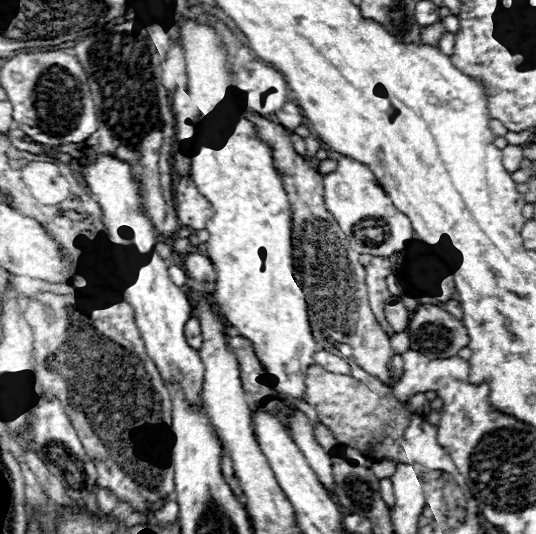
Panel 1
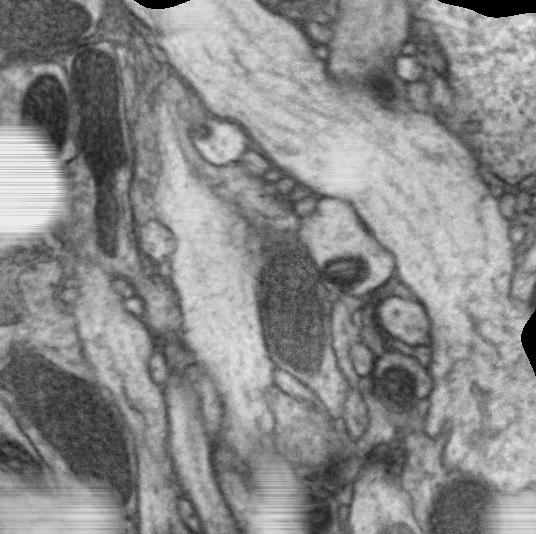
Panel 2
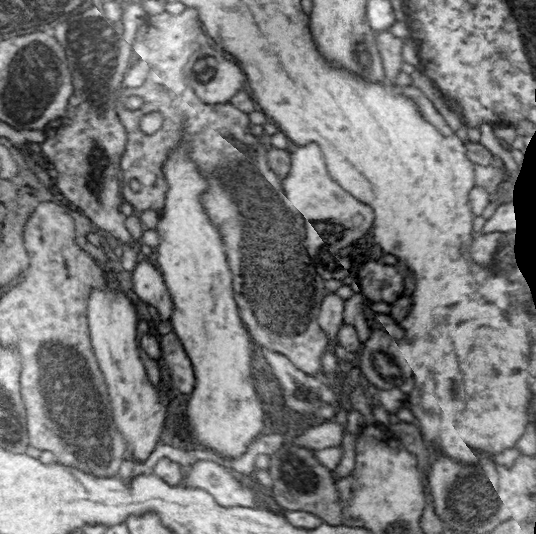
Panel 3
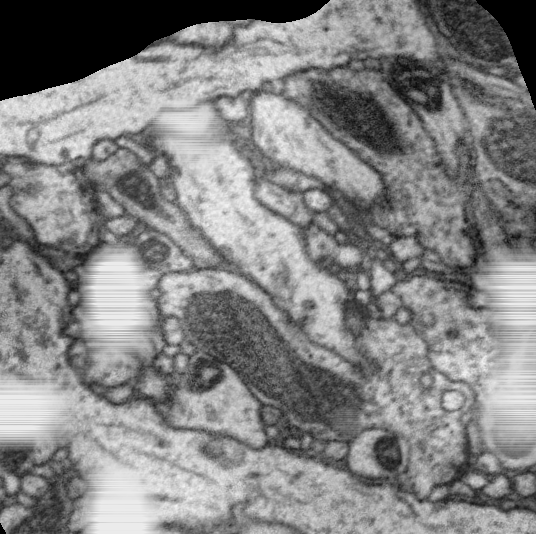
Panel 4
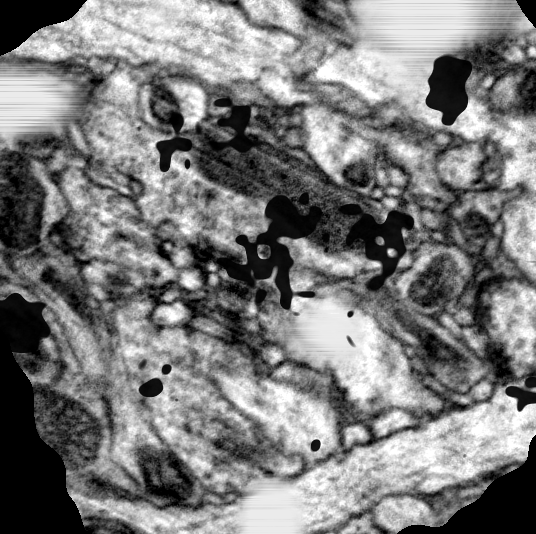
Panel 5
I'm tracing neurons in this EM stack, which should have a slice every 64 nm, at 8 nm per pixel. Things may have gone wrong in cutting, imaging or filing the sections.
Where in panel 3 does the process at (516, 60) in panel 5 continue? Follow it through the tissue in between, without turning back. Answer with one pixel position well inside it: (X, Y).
(507, 219)

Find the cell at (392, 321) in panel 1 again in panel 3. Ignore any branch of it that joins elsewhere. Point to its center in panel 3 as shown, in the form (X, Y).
(347, 336)

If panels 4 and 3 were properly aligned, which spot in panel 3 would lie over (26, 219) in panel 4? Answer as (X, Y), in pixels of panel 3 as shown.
(416, 486)

